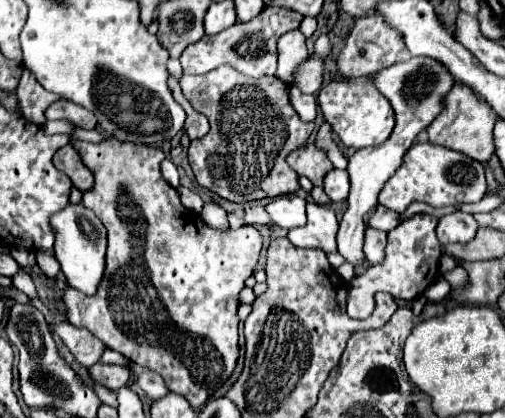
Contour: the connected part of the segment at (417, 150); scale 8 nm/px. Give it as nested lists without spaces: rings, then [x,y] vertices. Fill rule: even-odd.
[[[415,143],[407,151],[401,169],[397,169],[397,173],[385,183],[379,203],[395,213],[403,213],[409,207],[409,203],[413,203],[413,201],[423,201],[431,207],[445,207],[445,205],[459,205],[459,203],[477,203],[485,197],[485,193],[487,193],[487,183],[485,183],[485,165],[483,163],[479,163],[471,157],[465,157],[459,151],[441,147],[441,145]],[[453,165],[467,165],[469,169],[473,169],[473,177],[471,179],[465,177],[461,183],[453,181],[449,177],[449,171],[453,169]]]

